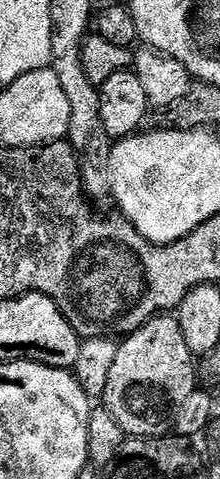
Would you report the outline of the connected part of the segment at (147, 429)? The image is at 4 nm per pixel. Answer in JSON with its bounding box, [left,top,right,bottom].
[103,314,199,438]

